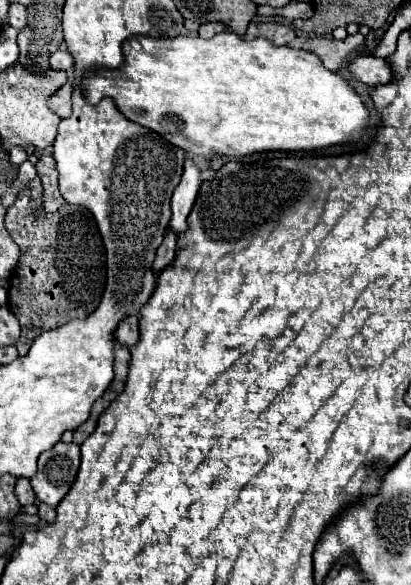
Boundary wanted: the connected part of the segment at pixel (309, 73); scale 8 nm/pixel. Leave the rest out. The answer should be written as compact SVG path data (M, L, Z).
M230 31L218 33L212 39L190 37L190 35L180 35L180 37L174 37L174 39L130 37L122 43L122 53L124 53L124 63L118 69L104 69L102 67L102 69L90 73L82 81L82 93L84 93L86 101L90 105L96 105L104 97L114 99L118 111L126 119L156 131L168 143L172 143L172 145L176 145L176 147L180 147L180 149L184 149L186 153L192 153L192 155L200 155L200 157L214 157L214 155L244 157L244 155L258 153L258 151L312 151L312 149L322 149L322 147L330 147L330 145L340 145L340 143L358 143L358 141L362 141L364 129L368 129L368 125L370 125L368 109L364 107L364 103L356 95L356 91L340 75L328 71L322 65L322 61L318 61L318 57L314 57L314 53L296 51L296 49L290 49L290 47L276 47L276 45L270 45L270 41L266 41L262 37L254 39L254 41L246 41L246 39L240 39L238 35L234 35Z

